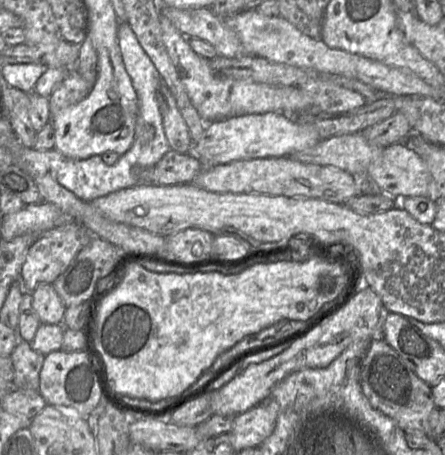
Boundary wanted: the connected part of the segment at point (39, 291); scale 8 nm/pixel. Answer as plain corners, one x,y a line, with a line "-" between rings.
41,284
37,286
32,292
27,292
24,289
24,294
25,293
31,293
32,307
35,313
37,314
41,324
62,324
66,306
55,291
52,284

